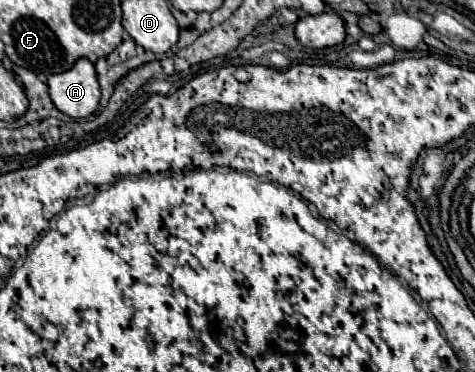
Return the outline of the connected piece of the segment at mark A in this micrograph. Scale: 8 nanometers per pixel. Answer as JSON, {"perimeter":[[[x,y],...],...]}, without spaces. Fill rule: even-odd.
{"perimeter":[[[78,59],[72,69],[50,75],[46,85],[56,109],[68,117],[88,117],[98,107],[100,85],[88,59]]]}

